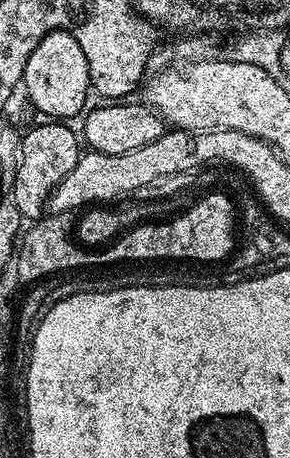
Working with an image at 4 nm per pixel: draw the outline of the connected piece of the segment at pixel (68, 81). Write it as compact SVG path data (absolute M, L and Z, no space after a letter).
M62 29L51 31L37 44L35 51L25 64L23 90L29 96L29 101L41 113L46 113L49 119L80 118L86 112L91 98L91 82L89 79L89 64L87 55L83 55L83 47L70 33Z

